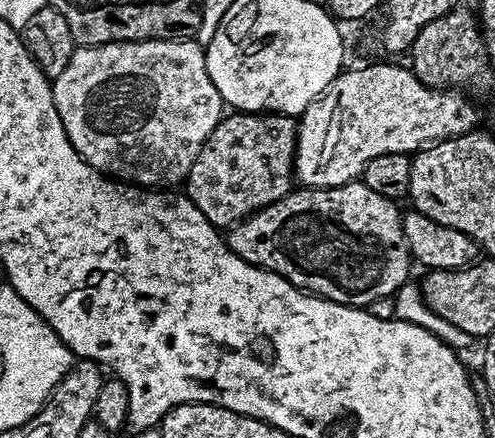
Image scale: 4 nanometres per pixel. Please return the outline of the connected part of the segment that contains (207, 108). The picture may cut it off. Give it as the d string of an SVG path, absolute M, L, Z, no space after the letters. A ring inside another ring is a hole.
M183 38L180 40L125 40L115 44L96 44L93 46L75 47L68 66L64 66L64 74L53 77L52 87L56 110L60 114L60 122L64 122L64 130L72 142L72 146L83 160L86 160L97 172L102 175L123 181L127 184L136 184L147 190L166 190L171 186L178 186L185 181L190 172L192 162L196 162L196 154L204 146L208 134L224 115L224 105L216 86L212 86L212 78L208 78L206 53L203 45L197 39Z

